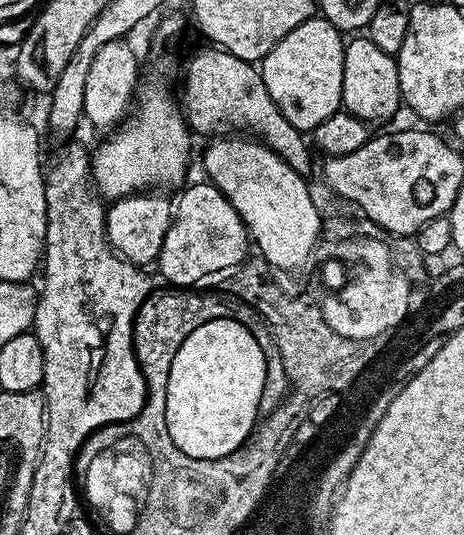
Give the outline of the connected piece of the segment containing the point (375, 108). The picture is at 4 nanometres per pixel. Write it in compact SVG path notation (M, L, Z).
M355 35L343 47L343 103L346 112L362 121L387 121L401 109L399 91L399 67L396 58L381 51L366 35Z

